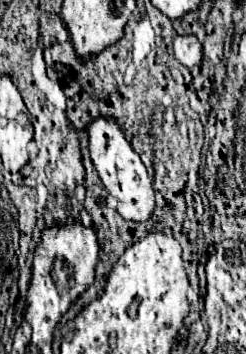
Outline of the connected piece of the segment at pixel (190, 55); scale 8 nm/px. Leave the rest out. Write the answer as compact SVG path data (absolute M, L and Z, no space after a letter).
M176 35L174 37L174 57L186 67L198 65L202 59L202 49L200 49L198 39L194 35Z

